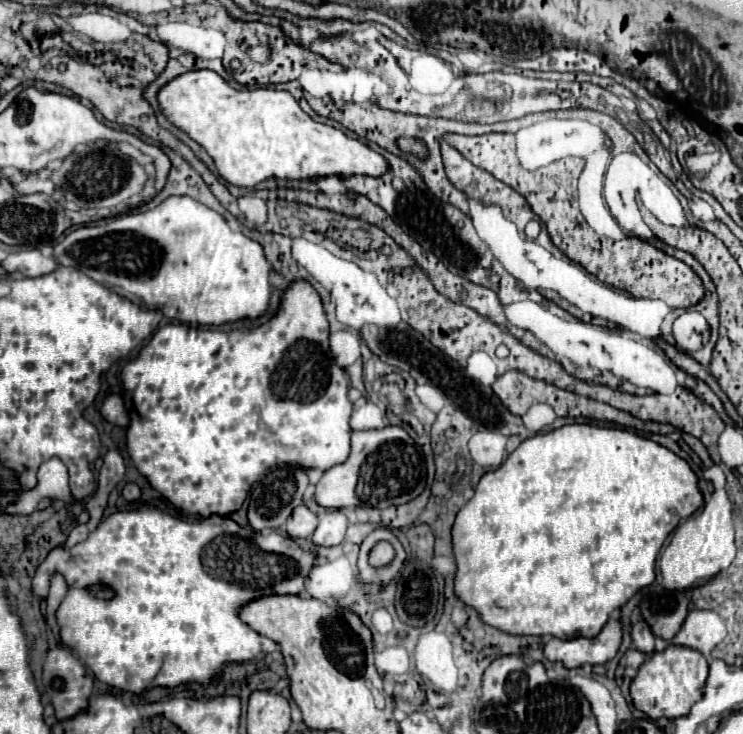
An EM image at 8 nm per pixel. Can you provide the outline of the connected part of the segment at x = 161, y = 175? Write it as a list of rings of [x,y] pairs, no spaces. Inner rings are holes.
[[[143,142],[143,154],[149,154],[155,158],[155,168],[157,168],[157,190],[161,190],[167,182],[167,176],[169,176],[169,170],[171,170],[171,160],[167,158],[167,154],[157,148],[157,146],[151,146],[147,142]]]

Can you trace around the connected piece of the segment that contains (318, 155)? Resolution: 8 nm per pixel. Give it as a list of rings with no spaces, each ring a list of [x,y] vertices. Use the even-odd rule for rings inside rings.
[[[193,70],[177,76],[159,92],[159,106],[177,128],[187,132],[213,156],[219,174],[227,182],[241,188],[253,188],[255,184],[269,178],[289,178],[289,180],[311,180],[311,178],[327,178],[327,176],[379,178],[391,170],[389,162],[381,154],[373,152],[369,146],[361,144],[355,138],[349,138],[347,134],[343,134],[333,126],[325,126],[311,120],[289,92],[271,90],[271,88],[239,90],[233,88],[213,70]]]

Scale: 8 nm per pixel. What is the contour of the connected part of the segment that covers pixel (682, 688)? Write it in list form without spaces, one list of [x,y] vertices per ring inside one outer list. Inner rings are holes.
[[[669,646],[663,652],[655,652],[645,660],[631,682],[631,698],[637,710],[645,712],[649,718],[679,718],[685,716],[695,702],[703,696],[703,686],[707,680],[709,664],[707,658],[687,646]]]

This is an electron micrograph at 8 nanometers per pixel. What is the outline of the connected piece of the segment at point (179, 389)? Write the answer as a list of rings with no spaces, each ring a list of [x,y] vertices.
[[[293,282],[289,290],[283,296],[281,308],[277,316],[273,316],[269,322],[255,329],[233,329],[224,331],[218,327],[205,326],[191,328],[189,324],[167,324],[159,328],[149,344],[141,350],[141,356],[131,360],[121,374],[123,380],[123,400],[131,416],[131,424],[127,430],[127,450],[137,466],[137,470],[147,476],[151,486],[163,494],[169,502],[180,512],[189,514],[201,514],[205,518],[217,514],[227,516],[241,508],[245,502],[251,486],[265,477],[269,470],[275,469],[277,464],[297,464],[303,468],[321,468],[329,470],[335,464],[341,464],[349,456],[349,440],[351,440],[351,400],[347,396],[349,390],[349,376],[343,368],[339,368],[329,352],[329,322],[321,304],[319,294],[313,290],[309,282]]]

